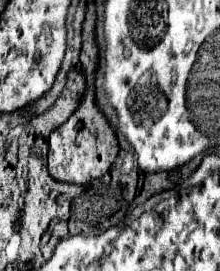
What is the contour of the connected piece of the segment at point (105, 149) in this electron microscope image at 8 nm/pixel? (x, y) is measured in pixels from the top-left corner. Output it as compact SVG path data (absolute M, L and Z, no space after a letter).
M92 105L90 109L82 109L74 113L74 119L70 125L64 125L64 131L54 131L50 135L50 151L48 151L48 169L50 175L64 183L76 183L76 185L88 185L92 179L102 177L112 161L118 155L118 139L108 123L108 119L102 115L102 111Z

